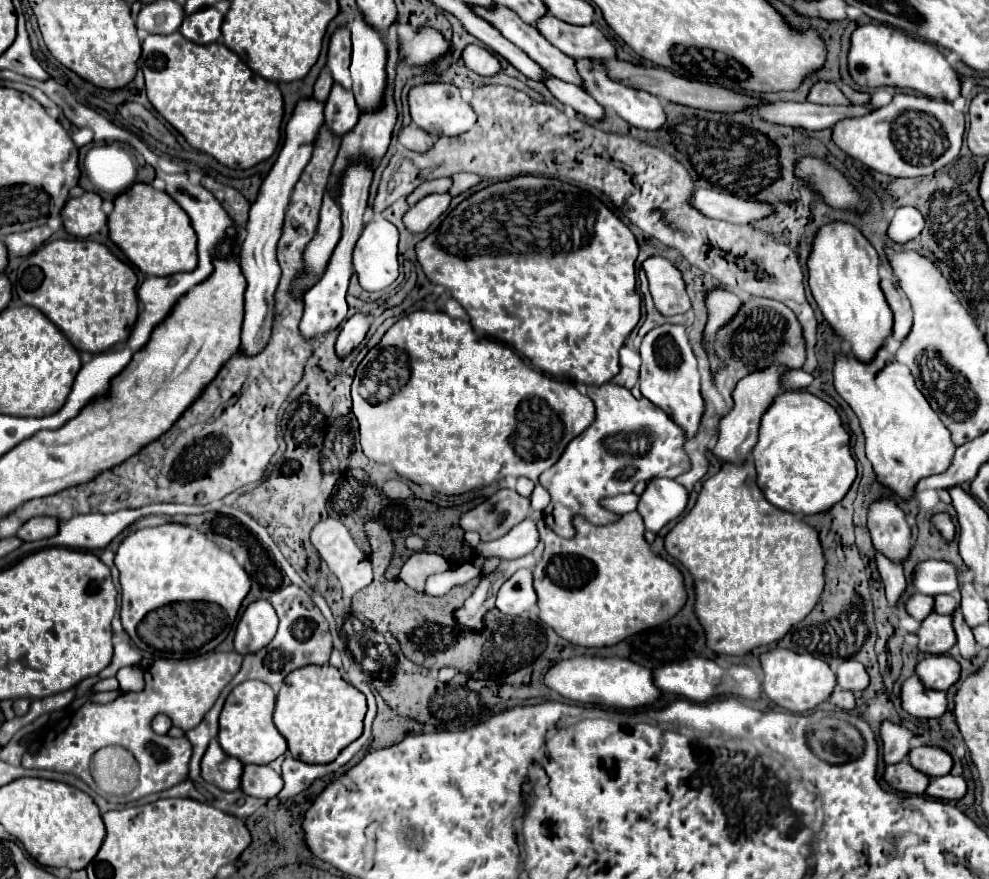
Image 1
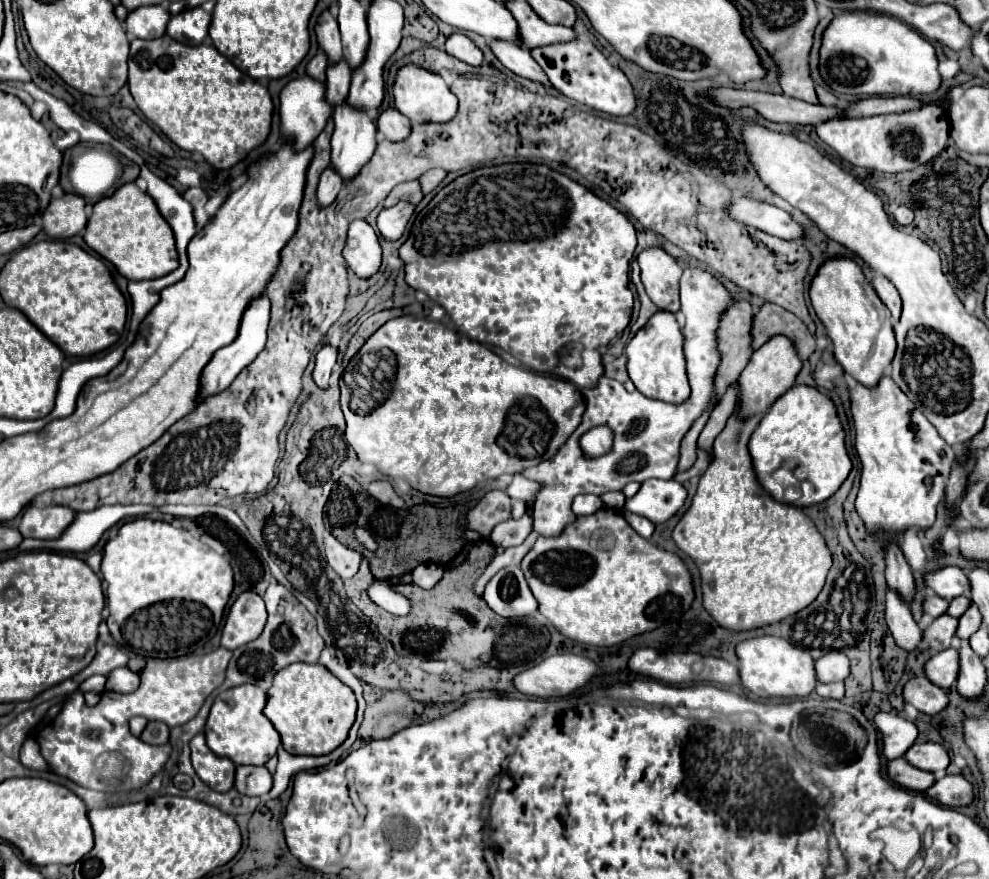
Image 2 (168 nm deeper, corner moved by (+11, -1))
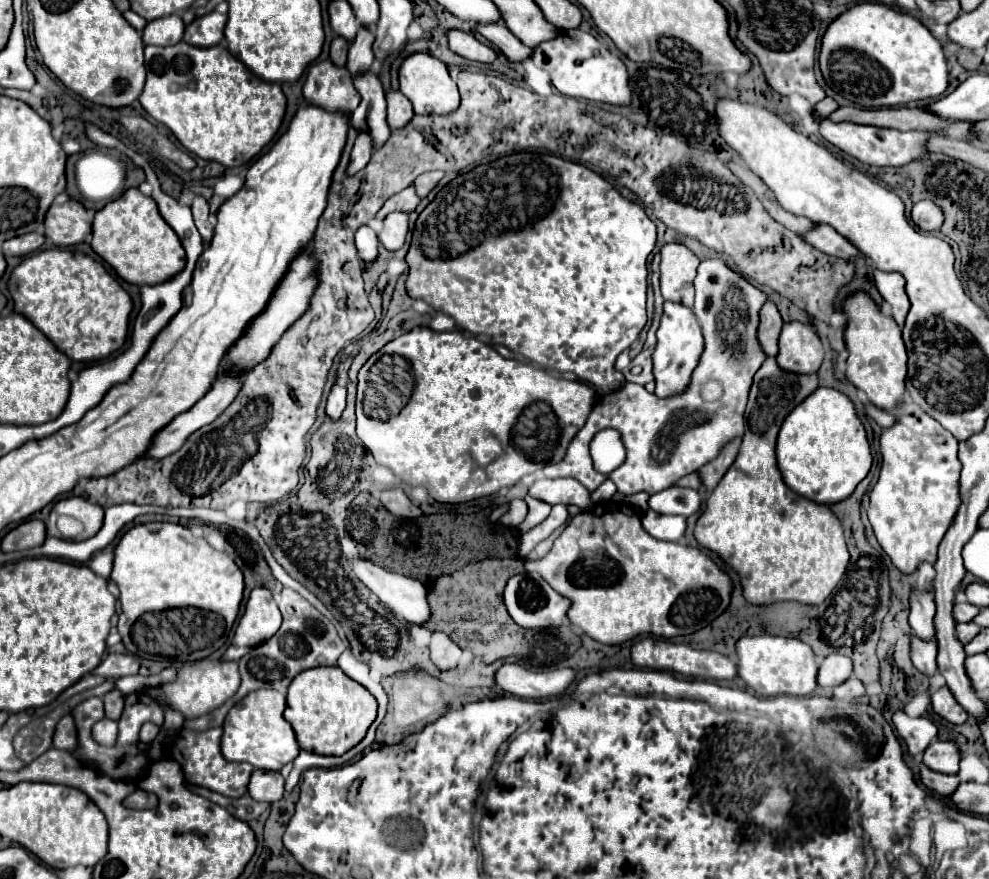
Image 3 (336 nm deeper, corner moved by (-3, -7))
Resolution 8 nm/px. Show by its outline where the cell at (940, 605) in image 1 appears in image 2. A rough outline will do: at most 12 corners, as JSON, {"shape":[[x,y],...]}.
{"shape":[[969,597],[951,599],[949,615],[961,617],[969,605]]}

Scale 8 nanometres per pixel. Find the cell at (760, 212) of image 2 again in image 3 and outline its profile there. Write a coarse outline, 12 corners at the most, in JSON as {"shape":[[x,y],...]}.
{"shape":[[817,223],[801,235],[811,247],[843,259],[861,255],[833,227]]}

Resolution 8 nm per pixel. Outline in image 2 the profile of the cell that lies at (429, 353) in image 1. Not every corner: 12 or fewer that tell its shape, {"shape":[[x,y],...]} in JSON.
{"shape":[[431,319],[341,375],[359,461],[453,497],[551,459],[581,391]]}

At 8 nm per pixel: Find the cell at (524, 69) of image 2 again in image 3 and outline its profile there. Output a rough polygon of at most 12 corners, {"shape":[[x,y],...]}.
{"shape":[[503,23],[479,25],[511,63],[531,59],[523,45]]}

